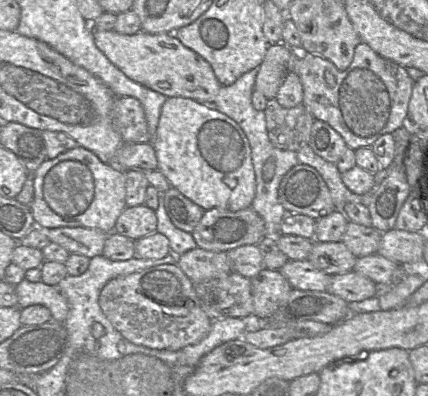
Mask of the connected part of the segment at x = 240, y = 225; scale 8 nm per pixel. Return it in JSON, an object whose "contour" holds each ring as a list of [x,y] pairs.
{"contour":[[[252,207],[235,212],[212,208],[204,212],[191,234],[201,249],[228,252],[242,245],[257,245],[265,236],[265,222]]]}

